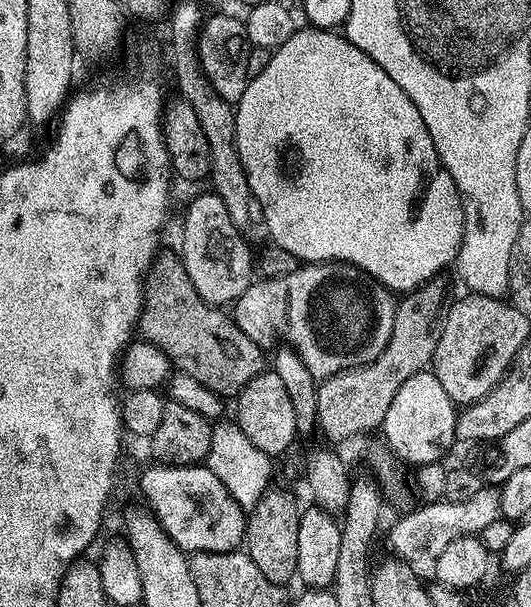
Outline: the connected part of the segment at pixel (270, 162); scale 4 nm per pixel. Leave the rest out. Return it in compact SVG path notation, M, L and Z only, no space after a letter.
M305 25L302 31L301 28L294 30L290 39L275 48L271 61L267 61L267 69L263 69L259 77L246 82L243 97L236 100L235 112L239 157L242 159L243 169L246 170L259 215L265 218L265 227L271 237L269 239L287 253L293 254L301 263L348 263L380 286L394 293L408 293L422 287L428 279L438 278L442 274L441 270L456 260L465 232L465 210L455 181L441 164L441 158L431 141L431 133L427 133L427 125L423 125L423 117L419 117L419 109L415 109L415 101L411 101L411 97L407 97L407 93L403 93L403 89L399 89L399 85L391 81L391 77L387 77L383 65L379 65L363 49L356 47L344 34L312 25Z

